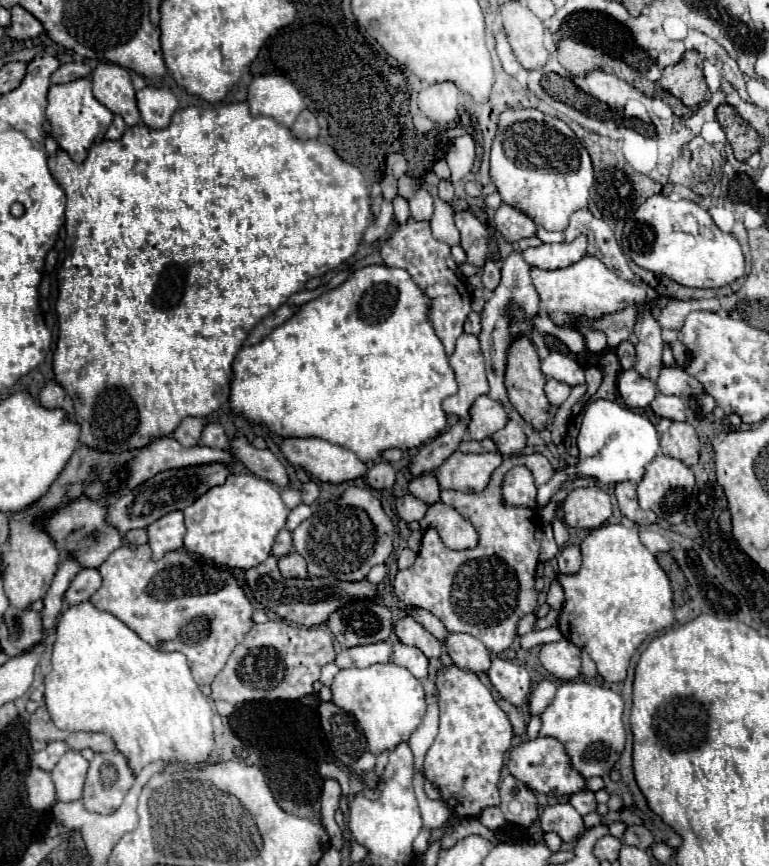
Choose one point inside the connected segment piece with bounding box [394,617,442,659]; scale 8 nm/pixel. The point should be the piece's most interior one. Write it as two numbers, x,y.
410,632

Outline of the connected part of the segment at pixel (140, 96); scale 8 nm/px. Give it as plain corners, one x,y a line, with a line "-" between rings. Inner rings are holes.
144,87
136,93
136,103
144,125
152,129
164,129
170,125
170,117
178,109
178,99
170,89
162,87

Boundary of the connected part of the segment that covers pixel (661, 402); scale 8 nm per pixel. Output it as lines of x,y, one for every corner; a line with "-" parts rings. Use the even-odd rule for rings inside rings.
658,393
656,399
652,401
652,411
662,417
662,419
670,419
670,421
686,421
686,403
680,397
670,397
670,395
662,395

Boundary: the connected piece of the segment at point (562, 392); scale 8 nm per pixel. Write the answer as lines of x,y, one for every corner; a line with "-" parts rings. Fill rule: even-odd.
548,379
546,381
546,387
544,387
544,393
548,397
548,403
550,403
550,411
556,411
570,395
570,387
564,385
564,383
558,383
554,379

